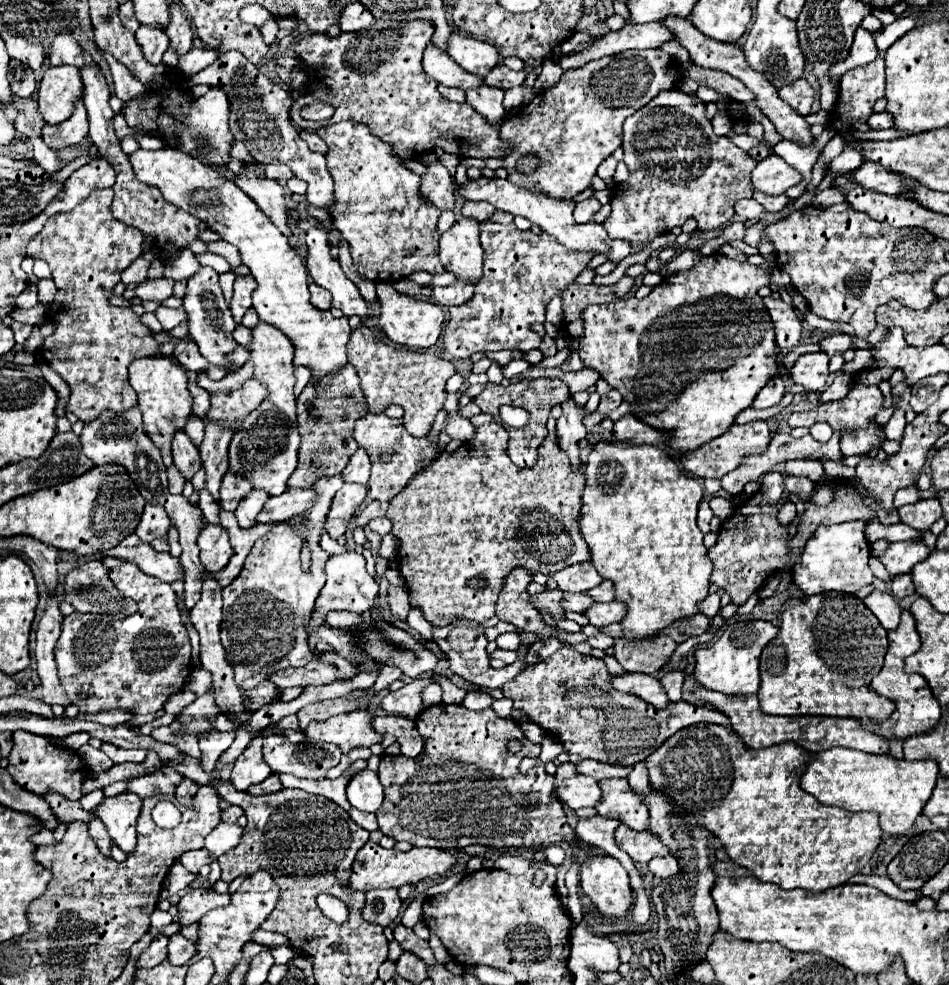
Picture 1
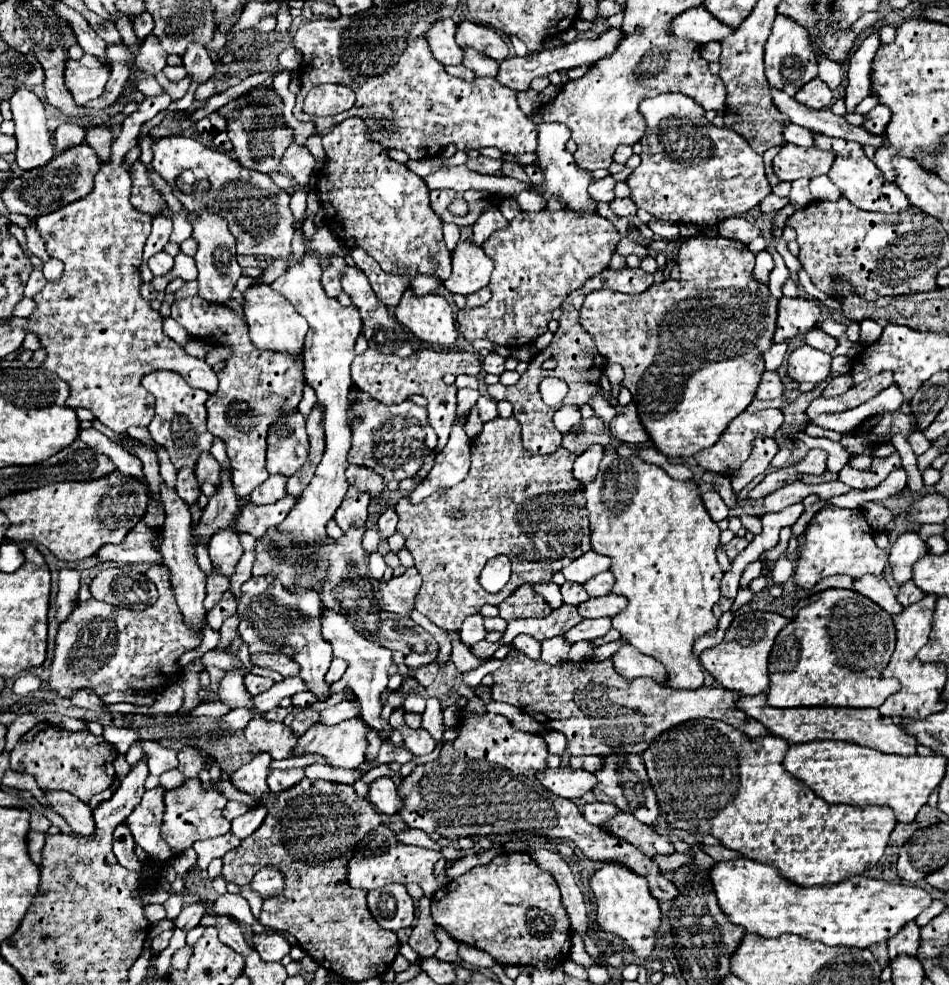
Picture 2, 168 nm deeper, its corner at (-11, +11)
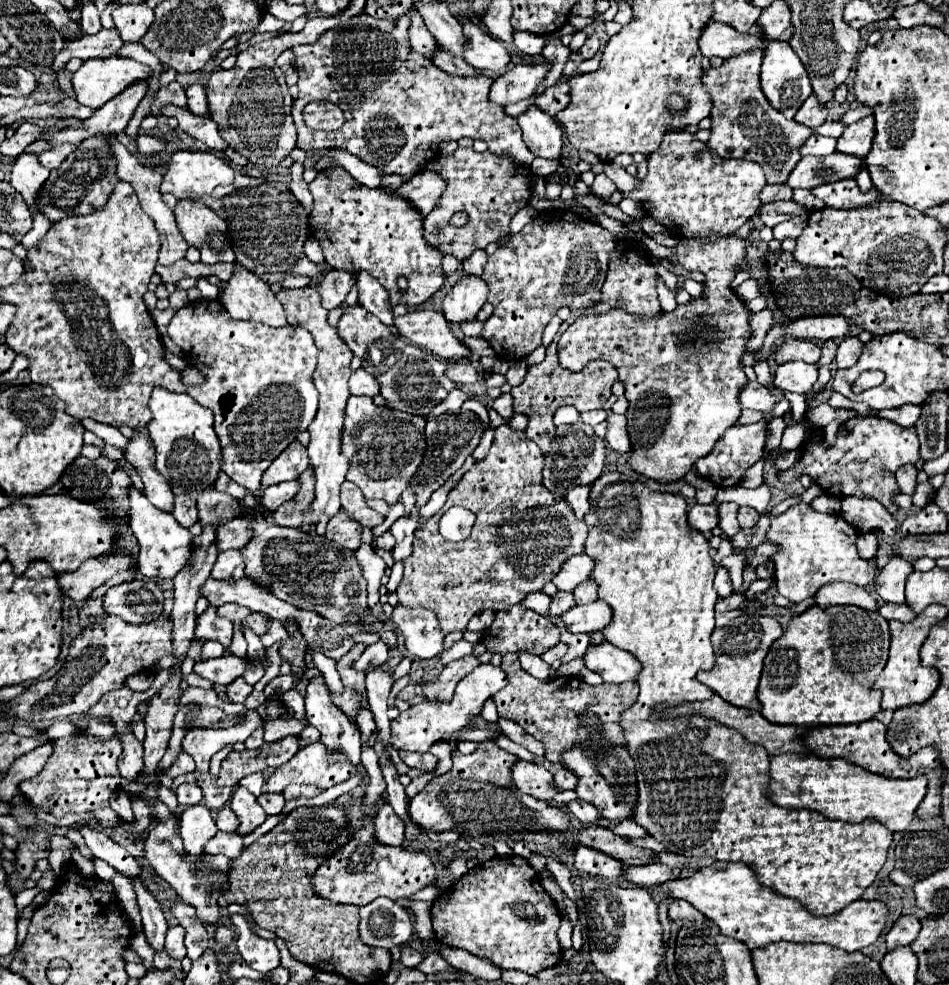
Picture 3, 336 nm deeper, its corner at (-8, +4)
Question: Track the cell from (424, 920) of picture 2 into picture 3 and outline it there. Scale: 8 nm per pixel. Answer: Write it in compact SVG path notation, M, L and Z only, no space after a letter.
M404 946L404 948L402 948L400 962L402 962L406 968L416 968L416 966L422 962L422 954L416 952L416 950L410 948L410 946Z

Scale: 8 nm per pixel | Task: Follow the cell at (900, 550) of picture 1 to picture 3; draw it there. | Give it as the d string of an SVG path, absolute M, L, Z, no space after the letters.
M892 556L876 576L874 590L884 602L904 604L904 580L912 570L914 570L912 564L908 564L906 560L900 560L898 556Z

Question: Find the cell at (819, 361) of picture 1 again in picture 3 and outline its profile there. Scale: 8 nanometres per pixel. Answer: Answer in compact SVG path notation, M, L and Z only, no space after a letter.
M788 362L776 368L772 386L780 392L808 392L818 380L818 368L814 364L804 362Z

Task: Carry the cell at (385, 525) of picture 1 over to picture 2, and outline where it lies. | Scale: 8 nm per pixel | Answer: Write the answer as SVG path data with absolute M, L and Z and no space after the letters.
M393 507L385 509L385 511L381 513L377 525L379 525L379 531L381 531L383 537L393 535L393 533L395 533L395 525L397 525L397 513L395 513L395 509L393 509Z

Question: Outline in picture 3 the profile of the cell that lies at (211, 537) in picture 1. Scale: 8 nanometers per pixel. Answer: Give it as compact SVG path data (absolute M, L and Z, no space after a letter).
M238 550L220 552L212 568L212 578L216 580L240 580L244 576L244 560Z

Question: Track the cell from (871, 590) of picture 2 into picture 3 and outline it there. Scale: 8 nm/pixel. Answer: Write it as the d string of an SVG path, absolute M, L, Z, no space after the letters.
M830 582L816 592L816 604L820 608L830 606L860 606L866 610L878 610L876 600L870 596L866 588L848 582Z

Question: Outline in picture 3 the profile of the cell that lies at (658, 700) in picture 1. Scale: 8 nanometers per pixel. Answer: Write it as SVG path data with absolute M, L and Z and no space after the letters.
M608 642L590 644L584 654L584 666L592 672L598 672L606 682L628 682L634 680L640 672L640 662Z

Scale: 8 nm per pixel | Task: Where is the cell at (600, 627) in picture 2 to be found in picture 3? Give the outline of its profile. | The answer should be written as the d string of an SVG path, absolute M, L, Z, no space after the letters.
M560 642L556 648L550 648L542 658L544 658L544 662L546 664L552 664L554 660L558 660L558 658L562 658L564 654L566 654L566 650L568 650L568 646L564 644L564 642Z

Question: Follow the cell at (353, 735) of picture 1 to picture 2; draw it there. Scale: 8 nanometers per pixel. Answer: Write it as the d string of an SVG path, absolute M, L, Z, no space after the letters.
M361 717L345 719L337 725L315 723L299 739L299 755L319 753L329 759L331 767L357 769L365 761L369 731L373 729Z

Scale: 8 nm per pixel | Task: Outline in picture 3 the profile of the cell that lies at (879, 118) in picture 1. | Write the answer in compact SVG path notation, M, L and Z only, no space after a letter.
M872 116L862 118L860 122L854 122L850 126L844 128L842 136L838 138L838 152L844 154L854 154L858 158L866 158L866 154L870 152L872 140L874 140L874 120Z

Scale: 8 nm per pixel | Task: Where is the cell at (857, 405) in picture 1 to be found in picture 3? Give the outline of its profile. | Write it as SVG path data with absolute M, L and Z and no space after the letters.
M818 404L806 412L806 420L816 428L824 428L830 420L848 420L850 416L858 414L854 410L834 410L830 404Z

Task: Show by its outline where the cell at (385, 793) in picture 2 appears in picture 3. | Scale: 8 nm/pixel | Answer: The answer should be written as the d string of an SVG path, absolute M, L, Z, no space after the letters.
M384 804L376 816L374 836L384 846L402 846L404 842L404 822L392 812L390 804Z

